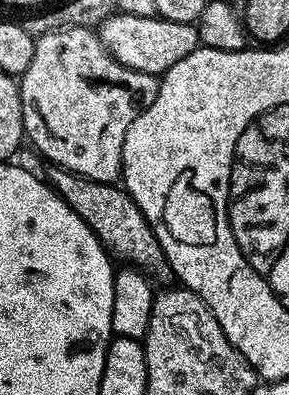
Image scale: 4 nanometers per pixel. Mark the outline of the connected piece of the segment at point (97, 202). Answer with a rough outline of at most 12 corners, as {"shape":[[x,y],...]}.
{"shape":[[30,164],[117,261],[153,281],[172,268],[123,187]]}

